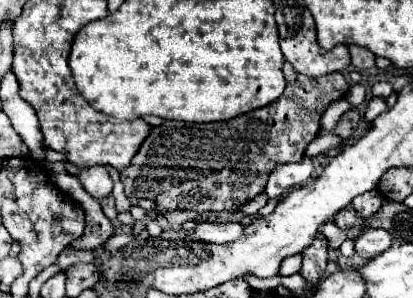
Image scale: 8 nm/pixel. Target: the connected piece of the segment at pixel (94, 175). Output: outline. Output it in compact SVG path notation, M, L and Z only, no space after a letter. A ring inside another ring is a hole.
M67 164L69 174L77 176L83 188L93 196L93 198L105 198L113 190L113 180L107 172L105 166L93 166L93 168L75 168L73 164Z

